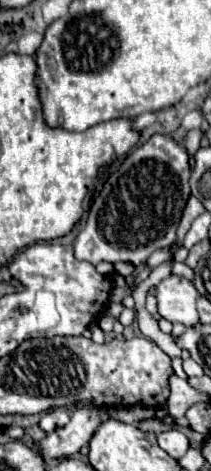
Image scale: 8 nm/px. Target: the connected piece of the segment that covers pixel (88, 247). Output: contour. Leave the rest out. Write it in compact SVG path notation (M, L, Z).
M154 134L146 144L134 148L94 198L86 226L74 240L74 256L94 266L102 260L140 266L152 252L168 248L190 198L188 158L188 150L164 134Z

